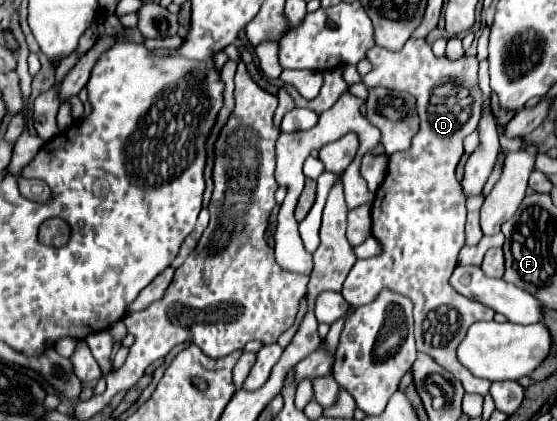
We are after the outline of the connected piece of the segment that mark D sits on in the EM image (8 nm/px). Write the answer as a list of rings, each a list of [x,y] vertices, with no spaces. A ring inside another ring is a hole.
[[[409,39],[405,47],[397,53],[387,51],[383,47],[375,47],[369,51],[369,61],[373,65],[371,73],[365,75],[367,87],[389,87],[393,91],[407,91],[417,99],[417,115],[419,115],[419,131],[411,141],[411,147],[407,151],[397,151],[389,155],[389,167],[387,175],[381,183],[381,187],[375,193],[375,201],[371,207],[371,219],[373,227],[371,233],[381,245],[381,253],[371,259],[359,259],[353,269],[349,271],[341,295],[351,307],[359,307],[365,303],[371,303],[377,293],[387,287],[391,291],[397,291],[401,295],[407,295],[415,303],[415,341],[417,351],[427,353],[433,357],[443,369],[453,373],[465,387],[467,393],[489,393],[489,381],[477,379],[471,375],[455,357],[455,351],[459,347],[459,341],[467,335],[467,329],[475,321],[491,321],[495,311],[479,301],[471,301],[463,297],[461,293],[455,293],[455,289],[449,283],[449,277],[453,269],[457,267],[457,255],[459,249],[465,245],[465,195],[461,189],[461,183],[455,179],[455,167],[463,155],[463,139],[477,129],[479,117],[481,117],[481,103],[483,95],[477,85],[477,59],[475,57],[463,57],[455,63],[443,59],[435,59],[431,45],[425,39]]]

